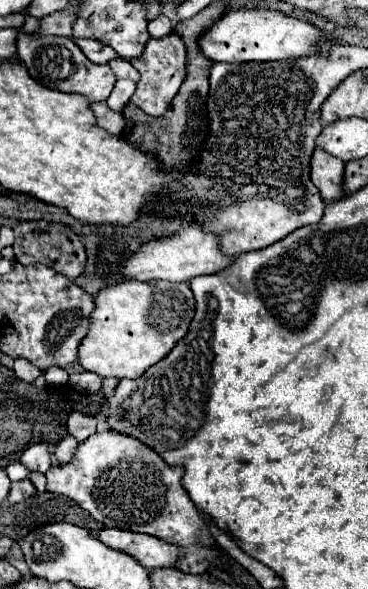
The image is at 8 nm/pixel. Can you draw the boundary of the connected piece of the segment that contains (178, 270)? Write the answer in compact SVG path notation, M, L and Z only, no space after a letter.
M192 225L186 229L180 229L164 239L156 239L150 243L144 243L124 265L122 265L122 277L124 279L136 279L136 281L154 281L154 279L166 279L172 283L190 281L198 275L210 275L218 273L224 267L228 267L232 259L222 255L218 249L216 235L210 235L208 231L202 231L202 227Z

